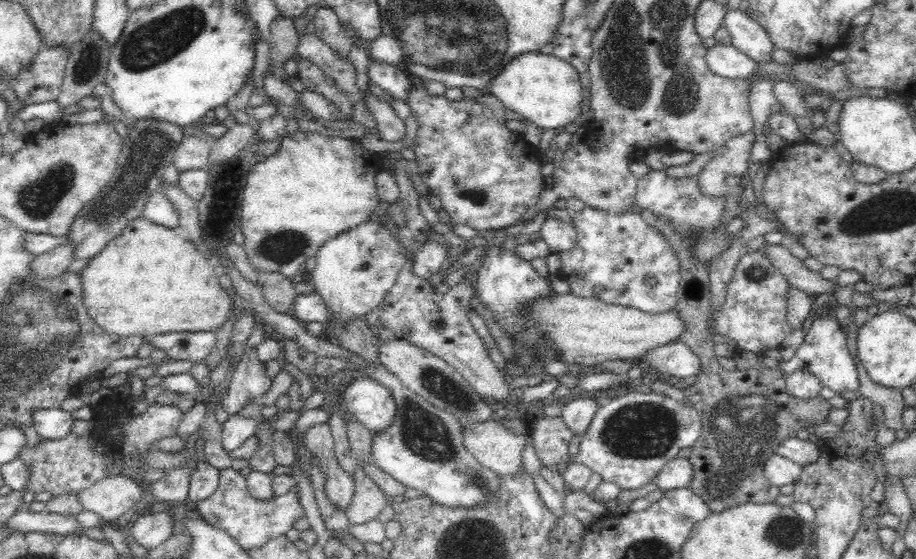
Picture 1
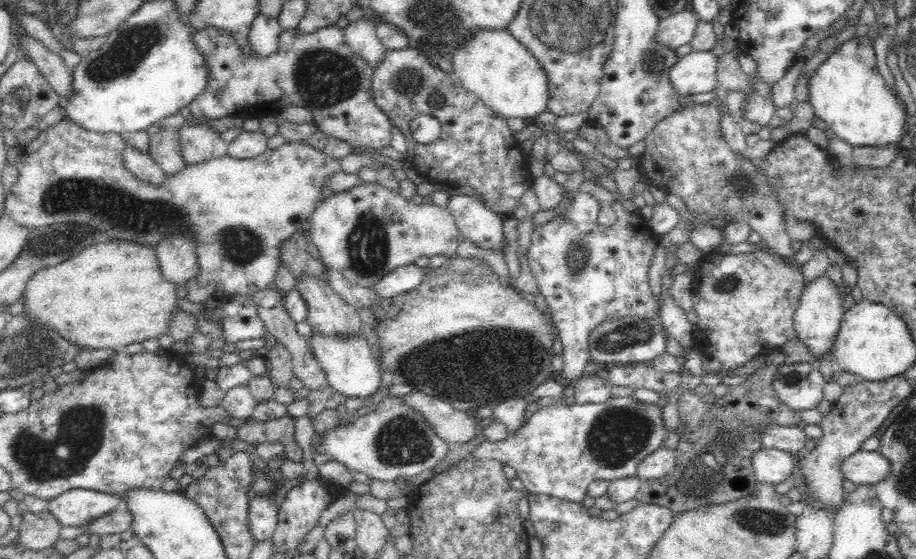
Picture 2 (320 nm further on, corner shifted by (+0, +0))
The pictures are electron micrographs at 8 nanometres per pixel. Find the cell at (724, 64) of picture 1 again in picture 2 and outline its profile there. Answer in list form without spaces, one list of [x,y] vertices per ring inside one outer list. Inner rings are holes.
[[[693,50],[672,66],[668,81],[674,87],[674,93],[688,97],[698,93],[707,93],[716,87],[718,57],[710,51]]]

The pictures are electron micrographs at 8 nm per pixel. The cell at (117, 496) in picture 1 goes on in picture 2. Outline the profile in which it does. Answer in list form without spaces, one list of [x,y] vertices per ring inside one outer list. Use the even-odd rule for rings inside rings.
[[[84,488],[68,490],[68,492],[50,498],[46,501],[45,510],[52,513],[56,520],[60,521],[61,526],[80,526],[100,518],[103,514],[119,509],[119,505],[120,497],[116,495]]]

